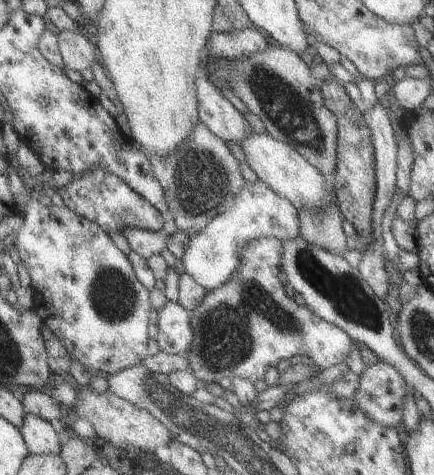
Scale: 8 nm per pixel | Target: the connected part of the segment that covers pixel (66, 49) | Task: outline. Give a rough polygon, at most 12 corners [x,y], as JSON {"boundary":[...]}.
{"boundary":[[82,33],[57,35],[64,67],[82,72],[98,63]]}

